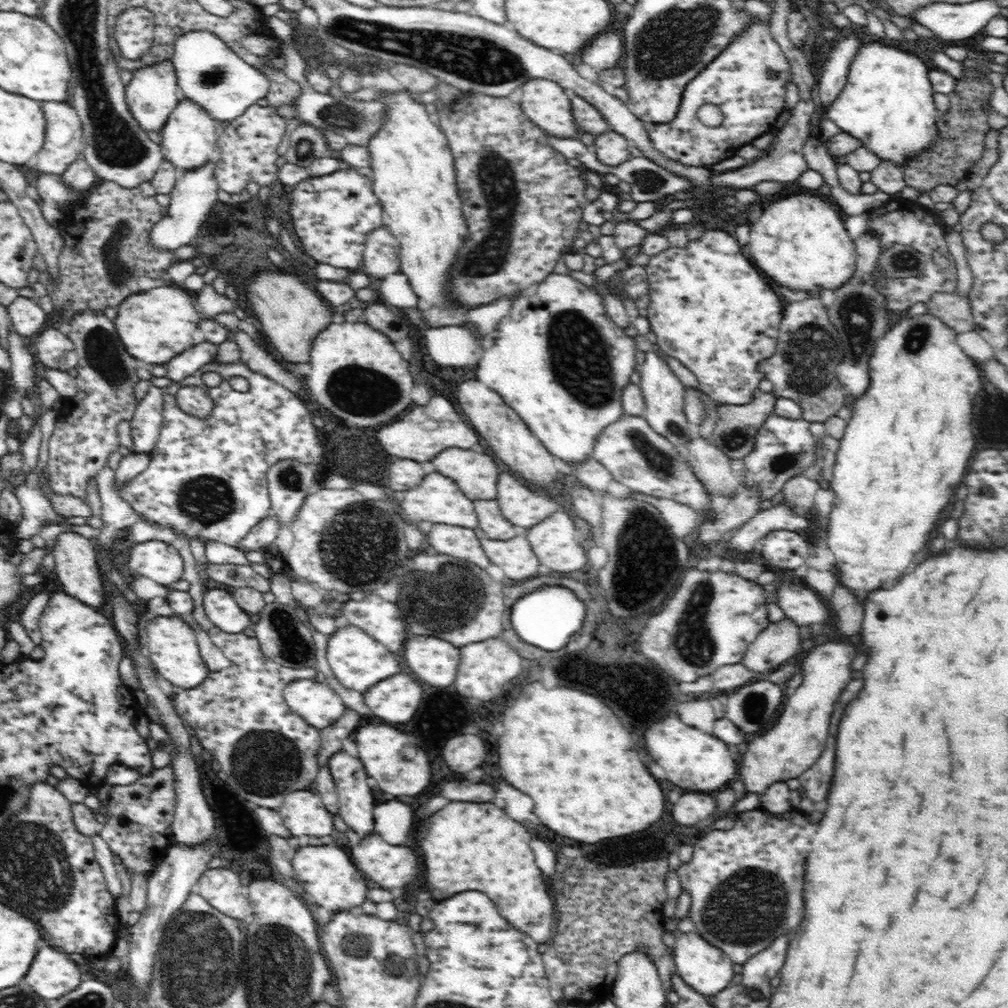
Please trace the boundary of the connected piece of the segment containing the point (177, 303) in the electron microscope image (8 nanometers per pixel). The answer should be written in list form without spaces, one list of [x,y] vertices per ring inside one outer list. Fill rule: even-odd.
[[[159,286],[125,298],[118,306],[115,327],[128,352],[141,365],[163,364],[194,345],[192,332],[201,316],[194,309],[194,298],[178,286]]]

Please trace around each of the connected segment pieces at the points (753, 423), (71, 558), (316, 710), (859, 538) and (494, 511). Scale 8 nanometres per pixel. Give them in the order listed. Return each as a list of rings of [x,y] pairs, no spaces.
[[[759,393],[743,405],[717,405],[718,419],[711,441],[732,460],[743,459],[754,448],[754,436],[774,412],[775,394]]]
[[[68,532],[68,534],[58,538],[54,548],[54,558],[54,572],[66,595],[74,597],[95,609],[101,608],[103,604],[106,604],[108,583],[102,580],[102,574],[100,574],[100,568],[98,567],[98,558],[96,558],[96,548],[92,540],[86,540],[80,534]]]
[[[298,678],[283,690],[288,706],[314,728],[326,729],[344,714],[347,706],[326,682]]]
[[[924,314],[916,318],[904,318],[900,320],[890,332],[886,331],[884,336],[876,343],[872,356],[868,362],[868,375],[871,384],[864,394],[860,394],[854,401],[854,412],[846,420],[844,436],[839,440],[839,448],[835,454],[835,463],[832,469],[832,480],[828,482],[829,488],[833,492],[832,511],[828,514],[828,524],[826,524],[826,546],[834,554],[834,568],[838,575],[835,575],[839,585],[852,591],[852,595],[864,604],[869,592],[876,588],[882,588],[886,582],[890,585],[890,580],[900,576],[902,568],[910,566],[912,558],[918,554],[918,550],[924,548],[924,542],[928,540],[928,534],[932,532],[934,524],[938,522],[942,510],[948,506],[950,496],[954,494],[956,484],[963,480],[967,469],[970,467],[970,458],[974,452],[974,434],[972,434],[972,400],[976,398],[978,388],[982,388],[982,374],[974,360],[970,360],[960,346],[956,344],[956,336],[951,327],[948,327],[941,319],[934,315]]]
[[[475,500],[475,514],[479,528],[484,531],[490,540],[512,539],[517,535],[523,535],[526,530],[518,526],[513,526],[504,519],[499,508],[499,502],[492,500]]]

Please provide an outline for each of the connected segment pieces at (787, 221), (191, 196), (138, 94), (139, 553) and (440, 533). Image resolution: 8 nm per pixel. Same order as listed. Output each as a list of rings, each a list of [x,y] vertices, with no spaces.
[[[790,196],[768,206],[752,224],[750,258],[774,282],[790,290],[836,290],[853,278],[857,250],[842,224],[842,214],[818,196]]]
[[[208,161],[207,165],[200,169],[194,169],[192,172],[179,172],[180,176],[176,178],[169,193],[170,203],[166,207],[166,216],[162,217],[162,220],[159,220],[151,230],[151,242],[157,248],[176,250],[190,243],[196,236],[200,225],[218,202],[216,194],[218,194],[219,186],[214,175],[215,164]]]
[[[170,60],[162,61],[158,65],[147,65],[134,71],[131,80],[125,84],[125,96],[128,109],[131,110],[132,117],[139,122],[140,127],[146,132],[160,132],[172,110],[182,100],[173,63]]]
[[[150,540],[142,544],[134,543],[131,550],[125,572],[132,576],[146,576],[164,587],[181,580],[184,559],[174,546],[160,540]]]
[[[433,524],[430,532],[426,533],[426,544],[440,554],[464,558],[480,569],[491,563],[480,545],[480,540],[476,538],[474,529]]]

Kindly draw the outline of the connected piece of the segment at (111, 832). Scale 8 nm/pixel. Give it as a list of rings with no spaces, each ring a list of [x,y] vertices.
[[[171,764],[152,770],[132,784],[113,785],[106,803],[106,823],[103,824],[101,837],[108,844],[110,852],[124,865],[130,875],[146,878],[155,871],[157,864],[173,844],[171,829],[176,814],[176,779]]]

